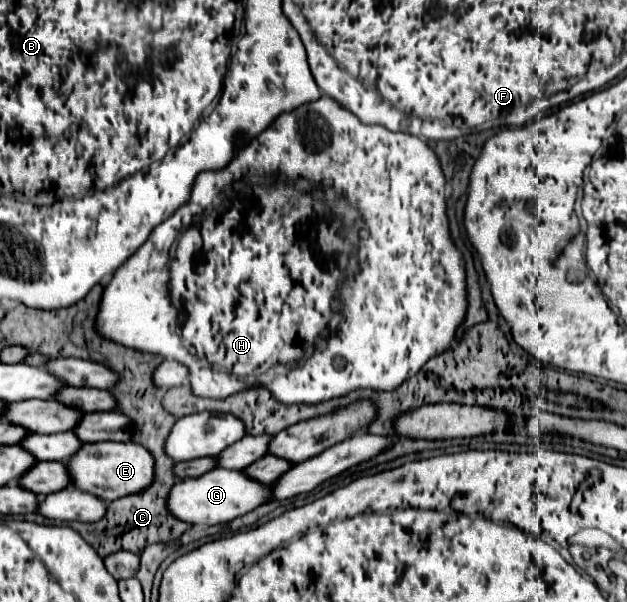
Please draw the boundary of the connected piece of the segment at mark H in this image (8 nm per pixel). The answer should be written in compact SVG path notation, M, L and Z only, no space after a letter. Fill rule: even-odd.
M291 110L289 114L283 114L283 116L275 118L275 120L267 126L267 132L265 132L265 134L267 134L267 140L265 140L265 142L259 142L259 136L255 136L255 140L247 140L247 144L243 144L243 140L239 140L239 152L235 152L235 156L231 158L231 164L227 164L227 168L223 168L223 170L219 170L219 172L201 172L201 174L195 178L195 184L193 184L193 188L191 188L191 200L189 200L189 204L177 208L177 210L171 214L171 218L167 218L163 224L159 224L159 226L151 232L149 240L147 240L147 242L145 242L145 244L143 244L143 246L141 246L141 248L139 248L139 250L137 250L137 252L135 252L135 254L133 254L133 256L131 256L131 258L129 258L129 260L127 260L127 262L115 272L115 274L113 274L113 278L109 280L109 284L103 288L103 304L99 304L99 336L107 338L107 340L115 340L117 344L123 344L125 348L135 348L135 350L139 350L139 352L157 354L157 356L163 356L163 358L167 358L167 360L177 360L177 362L181 362L183 366L187 366L187 370L189 370L189 386L191 386L193 394L199 396L199 398L225 400L225 396L233 396L235 392L247 390L249 384L245 384L243 380L251 380L251 374L255 374L255 376L263 376L263 374L267 374L267 372L271 372L271 370L275 370L275 368L291 368L291 370L287 370L285 374L275 376L275 380L267 384L267 388L271 390L271 394L273 394L281 404L295 404L295 402L297 402L297 404L321 404L321 402L327 402L327 400L333 400L333 398L341 398L341 396L347 396L349 392L363 390L363 388L369 388L369 390L375 390L375 392L393 392L395 388L399 388L399 384L403 384L403 380L415 376L415 372L419 372L419 368L423 368L423 364L427 364L427 360L431 360L433 356L437 356L437 354L445 352L447 348L451 348L453 338L455 338L455 332L457 332L459 326L463 324L465 314L467 314L467 306L469 306L469 300L467 300L467 282L465 282L465 262L463 262L463 256L461 256L459 248L455 246L455 242L453 242L453 238L451 238L451 230L449 230L447 204L445 204L445 176L443 176L443 168L441 168L441 164L439 164L439 156L435 156L435 150L433 150L425 140L421 140L421 138L417 138L417 136L411 136L411 134L403 134L403 132L391 132L391 130L379 126L379 124L375 126L375 124L363 124L363 122L329 122L329 110ZM273 170L281 170L281 172L303 172L303 176L307 179L310 187L317 187L318 185L323 185L323 187L332 186L337 194L345 194L345 196L349 196L351 204L361 212L361 222L359 222L359 226L361 226L359 260L361 260L361 264L363 264L363 272L361 272L355 280L347 280L347 284L343 284L343 288L335 288L335 284L339 284L339 280L343 280L343 276L347 276L347 272L351 272L351 252L355 250L355 240L359 240L359 234L357 234L357 232L359 232L359 228L357 228L359 214L347 204L347 198L343 198L343 196L331 196L331 192L327 192L326 196L326 192L323 189L309 190L308 192L302 193L292 184L271 184L271 186L269 186L268 183L262 183L263 181L268 180L268 177L271 178L274 173ZM241 179L246 179L244 182L248 182L251 186L262 183L261 187L255 186L254 188L258 190L258 192L255 192L255 196L258 196L259 204L263 204L263 212L259 212L259 208L255 208L255 204L231 204L231 200L224 200L224 198L232 199L235 196L242 194L242 192L244 192L246 196L249 194L245 185L232 185L233 181ZM177 236L179 236L179 242L177 242L177 248L175 248L175 252L173 252L173 256L171 256L171 264L169 264L169 254L171 254L171 248L173 248ZM175 310L177 310L177 324L179 324L181 342L179 342L179 336L177 336Z

